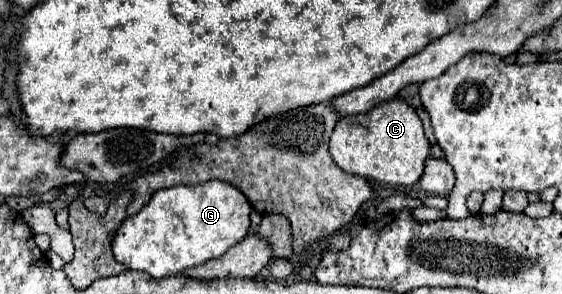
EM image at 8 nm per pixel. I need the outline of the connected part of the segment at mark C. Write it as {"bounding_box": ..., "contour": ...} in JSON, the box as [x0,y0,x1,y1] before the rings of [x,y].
{"bounding_box":[330,98,430,186],"contour":[[[394,98],[376,106],[372,112],[340,118],[330,136],[330,154],[348,174],[392,186],[412,186],[420,180],[424,162],[430,158],[430,142],[424,136],[422,122],[414,108],[400,98]]]}

